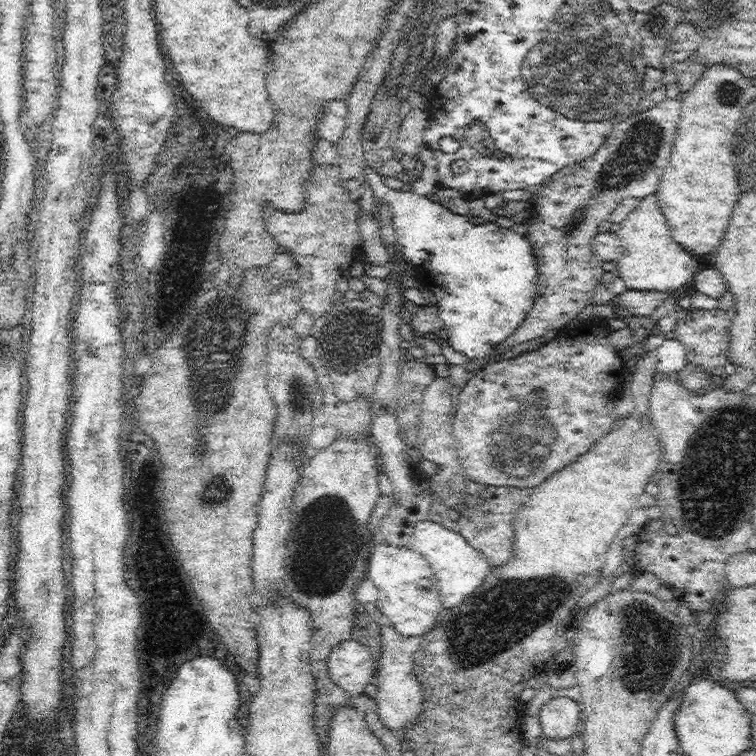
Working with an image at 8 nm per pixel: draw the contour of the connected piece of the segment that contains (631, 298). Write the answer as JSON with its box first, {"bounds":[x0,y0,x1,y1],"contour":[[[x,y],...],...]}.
{"bounds":[613,289,678,316],"contour":[[[628,289],[620,295],[616,295],[613,300],[616,300],[618,307],[623,308],[629,315],[647,316],[652,314],[658,306],[676,297],[678,297],[677,293]]]}

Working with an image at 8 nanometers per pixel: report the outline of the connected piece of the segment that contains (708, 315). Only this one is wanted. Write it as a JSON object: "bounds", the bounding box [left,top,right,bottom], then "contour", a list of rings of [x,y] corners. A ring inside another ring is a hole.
{"bounds":[665,308,735,376],"contour":[[[718,308],[691,309],[689,317],[684,323],[677,325],[675,330],[666,332],[665,338],[679,340],[685,348],[687,362],[693,362],[696,366],[702,368],[702,371],[709,372],[714,376],[722,376],[724,365],[728,361],[726,354],[728,352],[729,327],[730,320],[735,315],[734,308],[722,311]]]}

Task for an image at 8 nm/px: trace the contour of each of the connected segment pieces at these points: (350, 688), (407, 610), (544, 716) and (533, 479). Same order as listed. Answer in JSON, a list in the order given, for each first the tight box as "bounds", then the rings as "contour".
[{"bounds":[327,639,376,697],"contour":[[[351,639],[331,650],[327,667],[331,679],[350,697],[364,695],[364,688],[376,677],[376,662],[370,649]]]},{"bounds":[366,542,444,637],"contour":[[[375,542],[367,564],[366,578],[377,586],[377,608],[380,614],[388,616],[393,629],[409,637],[418,637],[435,628],[444,608],[432,567],[418,551],[408,546],[398,548],[388,543]]]},{"bounds":[538,697,583,738],"contour":[[[569,697],[550,699],[544,705],[538,718],[544,738],[569,738],[580,729],[583,722],[581,706]]]},{"bounds":[452,322,627,491],"contour":[[[590,322],[582,326],[568,328],[568,332],[544,346],[540,346],[534,352],[520,353],[514,358],[496,360],[481,369],[468,380],[462,387],[458,396],[458,408],[453,414],[452,438],[456,447],[457,457],[460,461],[462,472],[470,480],[490,486],[513,486],[524,488],[529,491],[533,487],[542,484],[550,475],[556,471],[562,470],[565,466],[572,464],[581,454],[584,454],[592,448],[604,435],[612,430],[613,423],[617,418],[612,416],[614,413],[615,402],[619,398],[621,385],[627,377],[626,369],[623,367],[624,358],[615,350],[612,341],[608,339],[610,334],[606,330],[612,329],[610,326],[598,332],[598,322]]]}]

